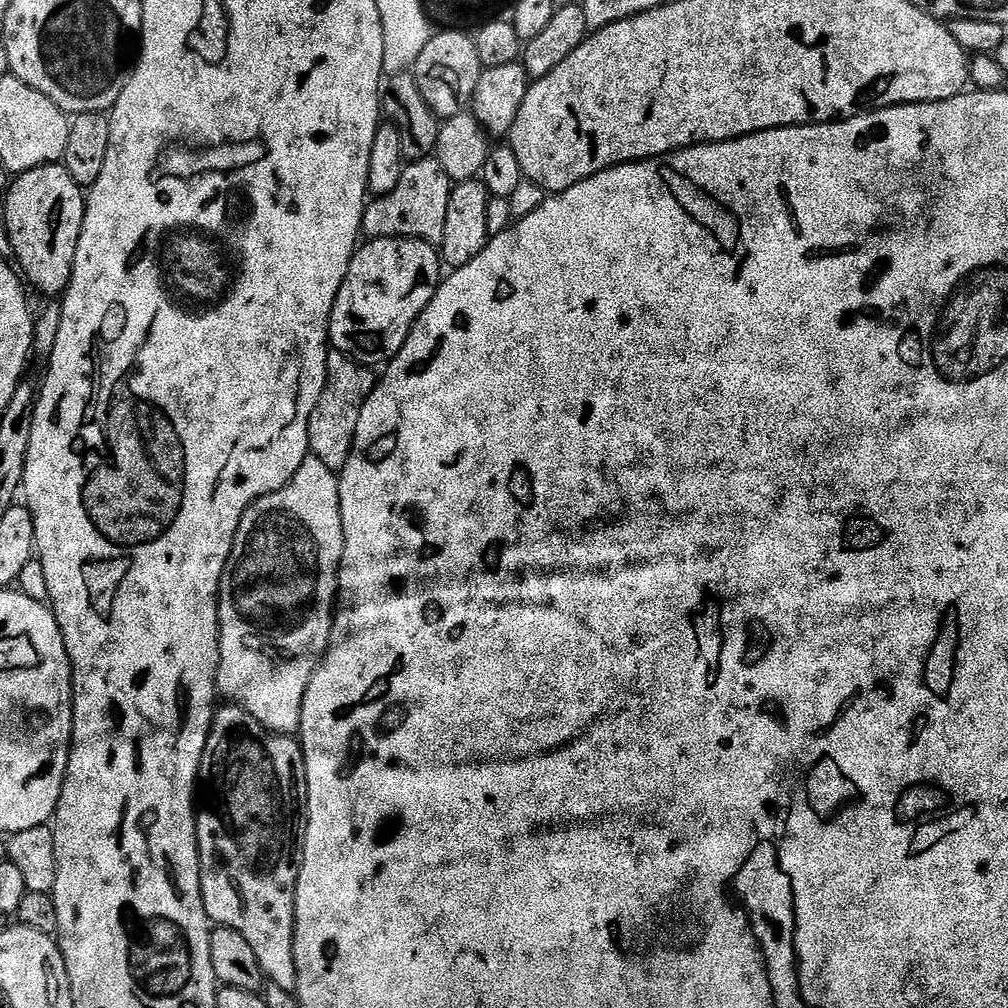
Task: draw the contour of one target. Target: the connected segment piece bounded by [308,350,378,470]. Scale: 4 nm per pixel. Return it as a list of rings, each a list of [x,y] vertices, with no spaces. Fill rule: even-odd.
[[[335,350],[328,353],[326,386],[322,390],[322,398],[318,398],[318,406],[314,406],[314,414],[310,414],[308,427],[309,453],[316,456],[318,462],[326,462],[328,468],[344,468],[346,458],[350,458],[362,406],[366,406],[366,398],[370,398],[370,394],[376,388],[378,376],[372,372],[375,371],[369,365],[360,364],[346,353]]]

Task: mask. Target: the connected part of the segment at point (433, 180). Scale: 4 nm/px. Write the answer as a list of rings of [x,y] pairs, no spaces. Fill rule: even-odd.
[[[435,158],[405,163],[398,186],[385,196],[375,197],[365,207],[363,235],[378,239],[422,239],[438,246],[442,242],[442,233],[446,231],[446,210],[450,206],[452,191],[454,181]]]

